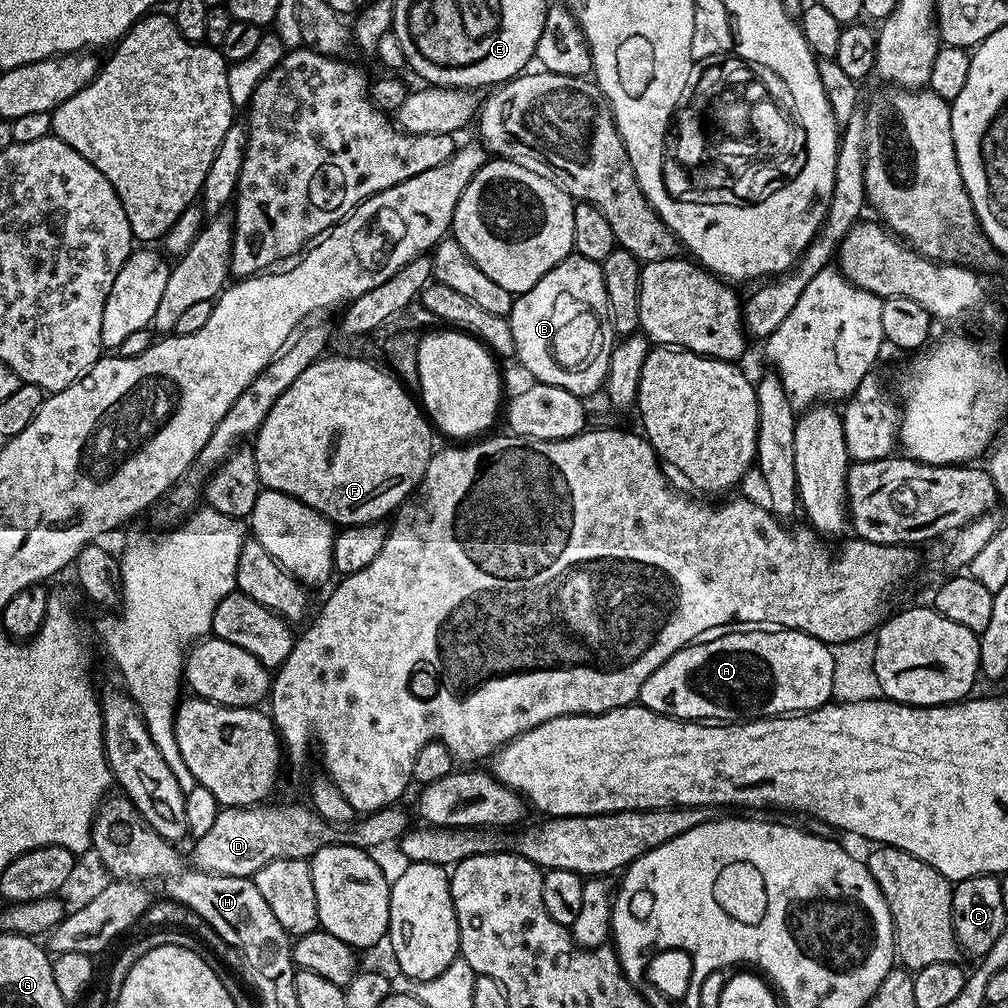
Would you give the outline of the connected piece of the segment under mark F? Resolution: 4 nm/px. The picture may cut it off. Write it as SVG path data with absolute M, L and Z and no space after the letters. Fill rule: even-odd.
M325 355L310 366L306 366L306 370L302 370L302 374L298 374L298 378L294 378L294 382L290 382L290 386L280 395L278 402L274 402L274 406L270 406L270 414L266 414L262 426L254 437L258 478L267 491L293 496L295 500L300 500L306 506L321 512L327 520L332 521L333 525L374 524L391 517L422 482L422 478L426 474L426 466L434 451L434 445L432 445L434 428L427 415L422 411L421 405L414 399L413 393L379 363L377 363L378 365L371 364L370 361L359 360L356 356L332 355Z

